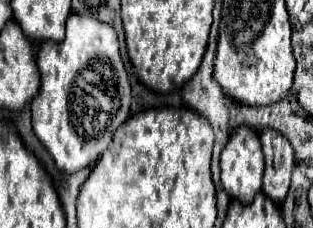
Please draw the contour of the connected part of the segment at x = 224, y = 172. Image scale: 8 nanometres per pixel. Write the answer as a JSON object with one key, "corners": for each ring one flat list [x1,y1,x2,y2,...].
{"corners":[[239,126,221,152,221,186,239,202,253,202,263,180,263,152,259,136,249,126]]}

